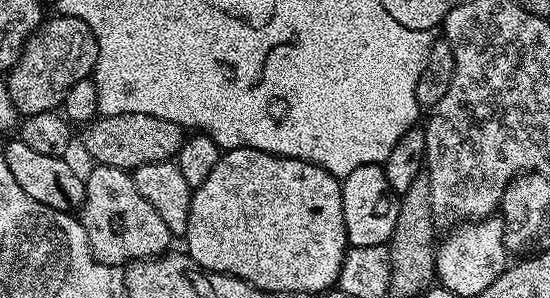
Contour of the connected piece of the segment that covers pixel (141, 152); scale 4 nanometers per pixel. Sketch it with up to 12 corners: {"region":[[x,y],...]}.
{"region":[[150,114],[83,129],[96,164],[135,170],[172,160],[186,132]]}

